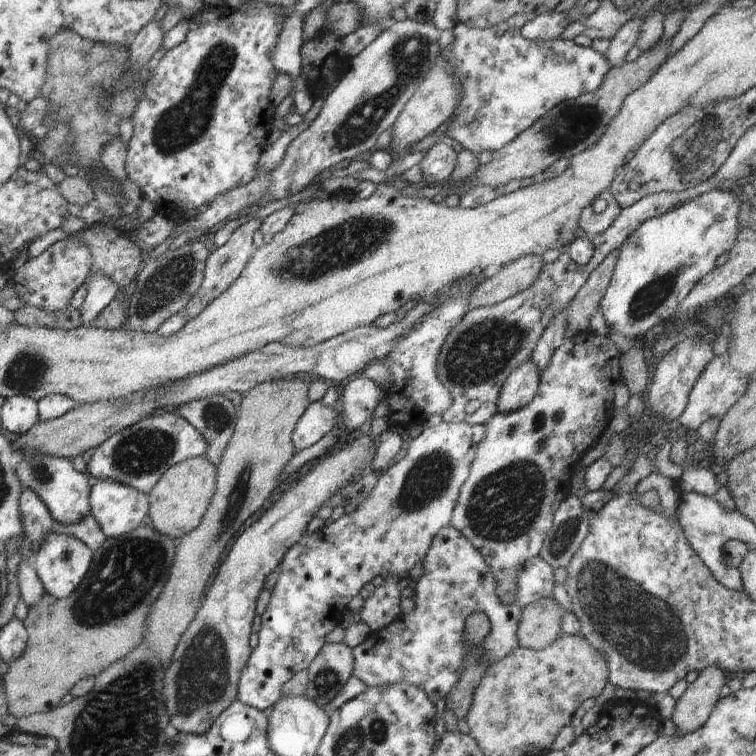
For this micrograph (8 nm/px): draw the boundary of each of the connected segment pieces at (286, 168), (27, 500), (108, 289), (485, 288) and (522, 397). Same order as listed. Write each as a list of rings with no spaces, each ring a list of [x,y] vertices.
[[[406,18],[406,20],[402,20],[402,22],[396,22],[396,24],[394,24],[390,29],[383,31],[369,46],[364,48],[364,50],[362,50],[358,56],[350,57],[348,70],[346,70],[346,73],[340,78],[338,85],[334,86],[334,89],[325,98],[324,105],[322,106],[322,110],[320,110],[318,117],[310,124],[309,128],[304,130],[302,134],[292,140],[289,148],[286,148],[286,154],[284,154],[282,161],[271,171],[272,178],[270,178],[270,188],[268,188],[268,190],[266,190],[266,194],[262,196],[262,198],[265,200],[263,203],[261,203],[261,205],[267,204],[268,202],[272,202],[274,200],[281,200],[287,197],[292,197],[293,195],[300,193],[302,190],[310,188],[316,182],[316,180],[323,173],[325,173],[325,170],[328,172],[329,169],[335,169],[336,164],[339,162],[344,160],[353,161],[354,159],[364,157],[367,152],[372,152],[380,136],[384,133],[384,131],[388,130],[394,125],[394,122],[402,113],[404,106],[412,99],[412,96],[415,96],[416,90],[418,90],[418,86],[422,84],[422,80],[428,76],[430,68],[434,66],[434,60],[438,58],[438,54],[442,53],[442,50],[439,46],[439,38],[441,33],[442,31],[438,30],[432,21],[418,23],[416,20],[410,20]]]
[[[24,489],[19,499],[19,506],[24,539],[28,542],[40,542],[42,538],[46,538],[54,524],[46,504],[32,490]]]
[[[102,272],[88,276],[85,283],[85,300],[79,312],[82,316],[82,325],[92,326],[91,323],[96,320],[96,316],[114,300],[119,289],[114,284],[112,276],[104,276]]]
[[[526,254],[504,264],[497,271],[491,271],[490,275],[472,292],[468,311],[498,304],[530,288],[530,284],[540,274],[544,264],[545,261],[540,255]]]
[[[532,360],[516,366],[502,384],[497,412],[516,412],[530,404],[538,392],[540,376],[540,368]]]

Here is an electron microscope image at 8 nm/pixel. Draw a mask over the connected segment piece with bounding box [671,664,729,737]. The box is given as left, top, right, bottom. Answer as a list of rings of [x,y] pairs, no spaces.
[[[716,664],[700,670],[698,678],[688,684],[688,688],[676,702],[672,722],[679,737],[696,732],[706,723],[720,699],[722,687],[729,675]]]

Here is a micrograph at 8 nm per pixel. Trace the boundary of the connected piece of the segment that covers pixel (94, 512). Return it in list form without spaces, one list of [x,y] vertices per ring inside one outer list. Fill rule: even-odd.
[[[108,478],[93,480],[89,502],[91,516],[98,522],[104,535],[109,538],[122,536],[148,521],[149,495],[116,480],[108,480]]]

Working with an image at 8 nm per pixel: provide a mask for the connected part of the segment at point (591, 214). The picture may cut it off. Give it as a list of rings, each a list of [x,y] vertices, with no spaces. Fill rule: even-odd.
[[[608,190],[600,192],[600,194],[596,196],[596,199],[602,199],[606,202],[607,206],[604,212],[597,214],[592,210],[592,206],[586,206],[586,208],[582,210],[578,222],[579,228],[586,232],[588,236],[602,234],[604,230],[608,230],[614,223],[614,220],[616,220],[616,216],[618,216],[622,210],[616,198],[614,198]]]

